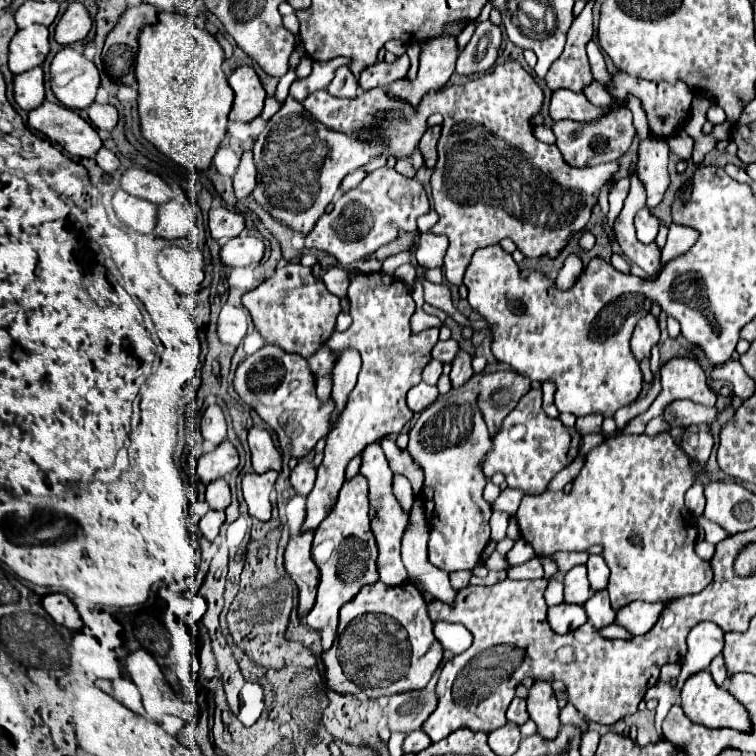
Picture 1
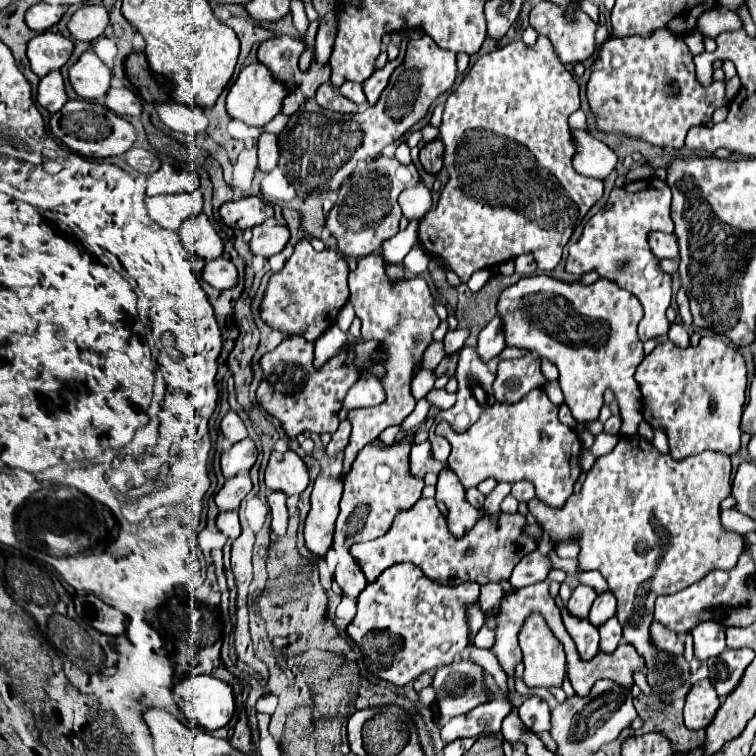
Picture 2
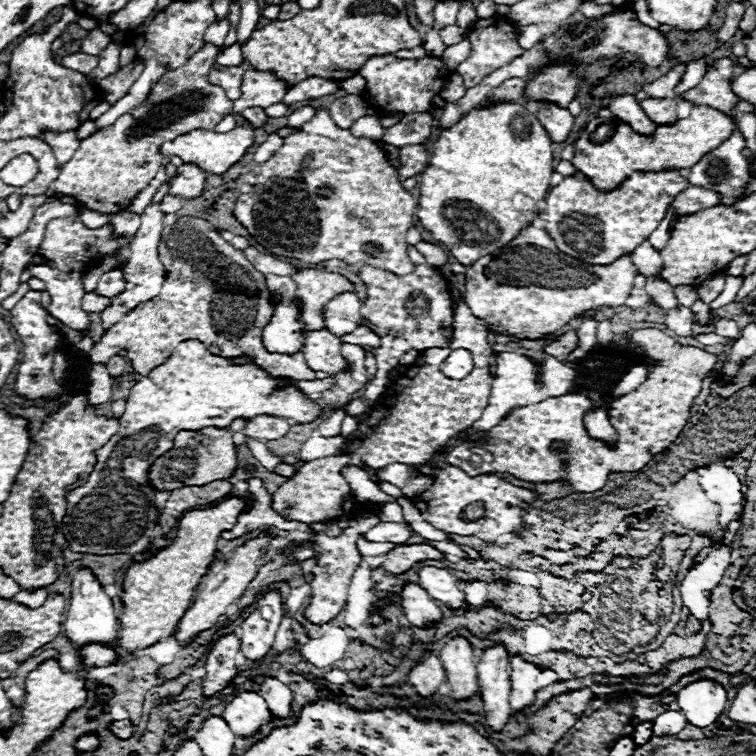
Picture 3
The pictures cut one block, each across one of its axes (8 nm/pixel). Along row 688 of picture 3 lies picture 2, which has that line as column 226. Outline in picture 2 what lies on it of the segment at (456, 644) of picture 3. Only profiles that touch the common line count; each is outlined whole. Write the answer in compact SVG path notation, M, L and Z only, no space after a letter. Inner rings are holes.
M246 438L222 454L222 460L220 460L222 474L230 478L230 476L236 476L238 472L248 472L254 466L256 458L258 458L256 444L250 438Z

